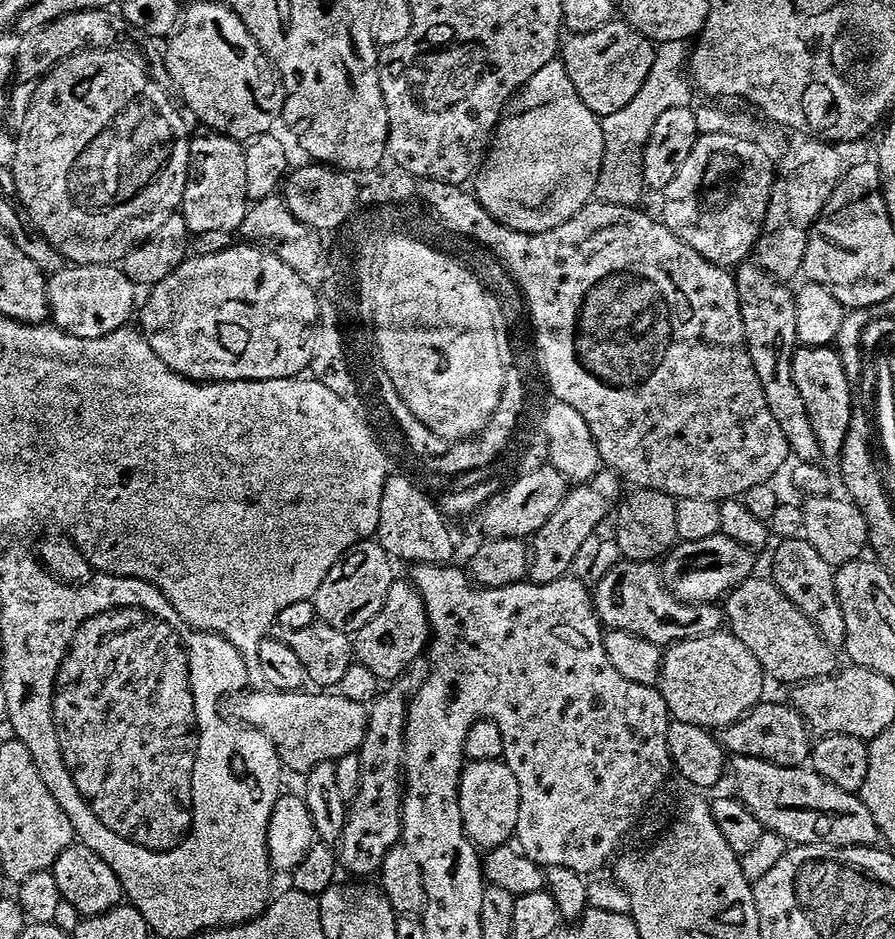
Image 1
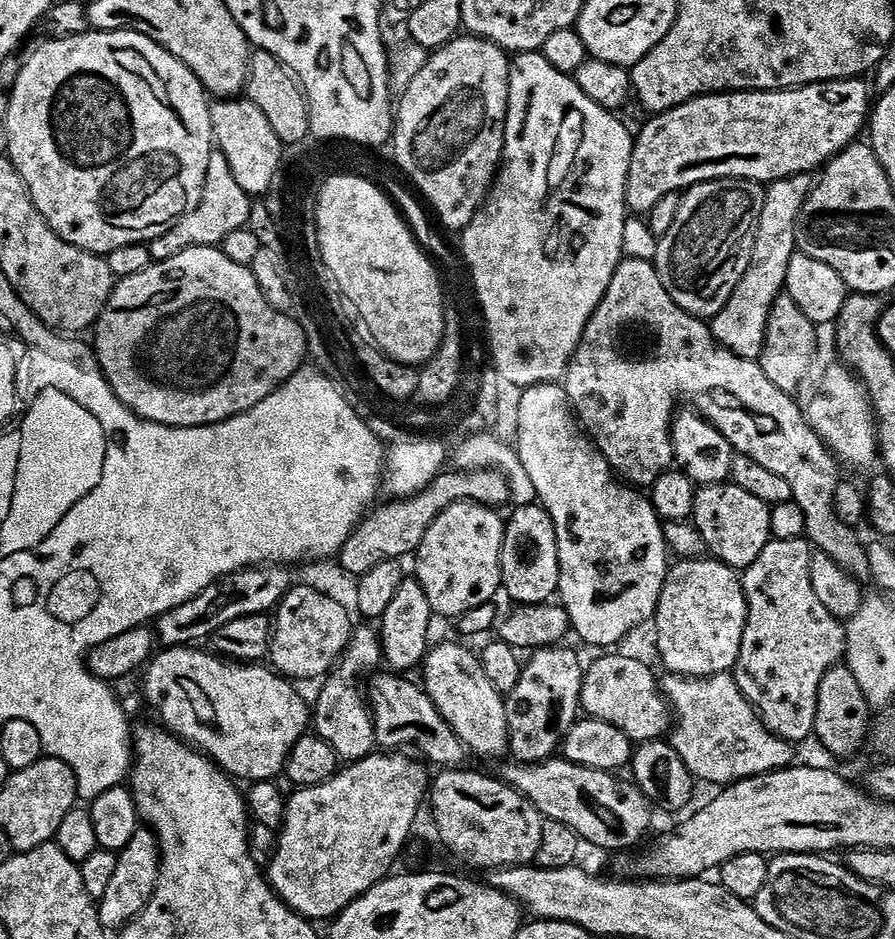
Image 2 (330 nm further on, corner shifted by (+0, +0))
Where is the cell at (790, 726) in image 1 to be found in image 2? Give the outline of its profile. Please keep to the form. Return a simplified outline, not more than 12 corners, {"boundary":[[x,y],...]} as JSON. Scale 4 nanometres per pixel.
{"boundary":[[607,654],[584,673],[581,709],[633,742],[674,724],[661,681]]}

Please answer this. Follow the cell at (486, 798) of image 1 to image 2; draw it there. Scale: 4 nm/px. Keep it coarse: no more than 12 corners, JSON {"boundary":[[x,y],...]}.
{"boundary":[[440,644],[422,687],[468,749],[510,748],[505,697],[475,651]]}

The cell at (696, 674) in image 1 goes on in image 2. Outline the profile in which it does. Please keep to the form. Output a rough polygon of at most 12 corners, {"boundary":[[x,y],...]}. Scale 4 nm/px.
{"boundary":[[677,559],[654,619],[659,663],[732,672],[748,621],[737,569]]}

